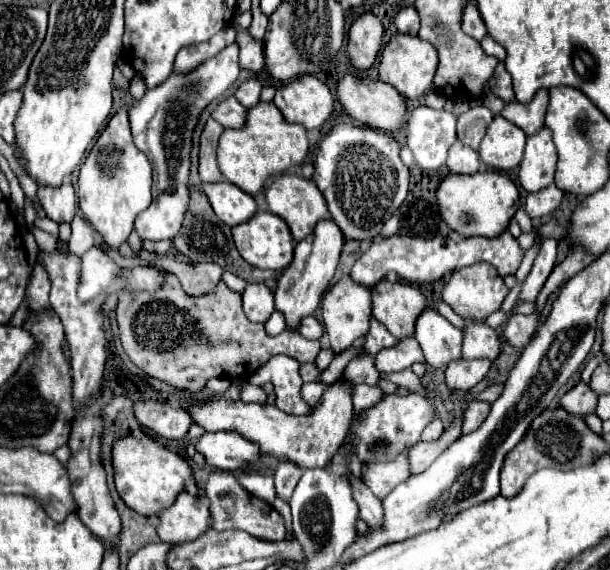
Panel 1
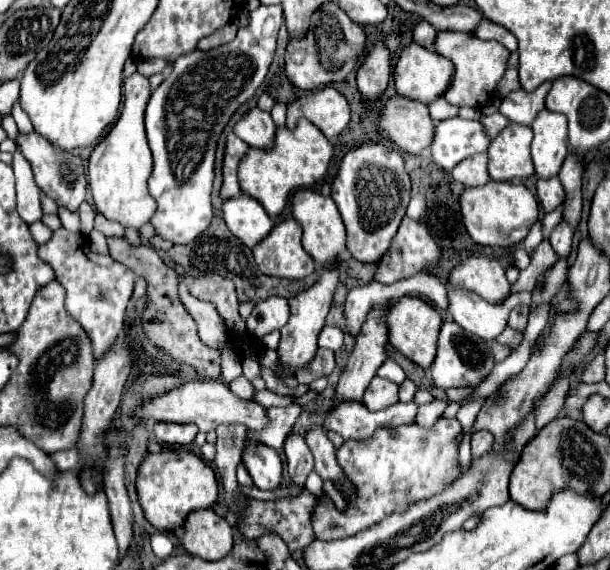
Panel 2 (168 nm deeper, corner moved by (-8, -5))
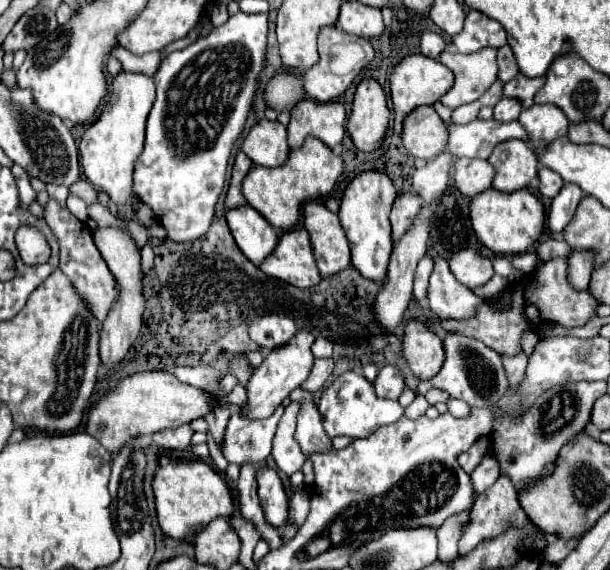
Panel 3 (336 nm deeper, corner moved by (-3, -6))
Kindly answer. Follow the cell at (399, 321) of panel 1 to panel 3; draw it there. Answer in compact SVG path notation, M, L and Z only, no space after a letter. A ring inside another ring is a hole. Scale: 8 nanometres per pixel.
M407 322L403 330L403 354L419 380L431 380L443 366L445 350L441 338L421 322Z

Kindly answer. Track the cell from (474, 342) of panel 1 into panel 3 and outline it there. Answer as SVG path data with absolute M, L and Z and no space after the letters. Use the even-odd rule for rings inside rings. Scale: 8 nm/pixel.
M443 256L433 258L435 266L429 278L429 308L437 318L471 318L475 306L481 302L467 286L457 282Z

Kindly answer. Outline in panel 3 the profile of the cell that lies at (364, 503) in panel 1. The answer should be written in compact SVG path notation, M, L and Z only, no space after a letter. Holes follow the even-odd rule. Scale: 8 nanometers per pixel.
M295 388L289 398L301 404L301 410L297 416L297 432L295 432L295 440L299 442L301 450L305 454L329 452L333 448L333 444L331 444L331 438L327 436L327 432L323 430L321 414L313 402L313 394L305 392L303 388Z

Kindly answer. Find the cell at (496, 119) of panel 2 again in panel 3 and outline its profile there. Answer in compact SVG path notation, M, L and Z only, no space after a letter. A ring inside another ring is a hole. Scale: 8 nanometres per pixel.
M503 98L497 106L495 106L495 120L499 122L511 122L517 120L521 114L523 106L517 98Z

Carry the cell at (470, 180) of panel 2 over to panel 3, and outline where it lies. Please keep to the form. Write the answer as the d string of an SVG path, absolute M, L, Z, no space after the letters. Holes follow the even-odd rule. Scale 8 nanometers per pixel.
M459 158L455 162L455 184L461 194L473 198L491 188L495 168L481 158Z

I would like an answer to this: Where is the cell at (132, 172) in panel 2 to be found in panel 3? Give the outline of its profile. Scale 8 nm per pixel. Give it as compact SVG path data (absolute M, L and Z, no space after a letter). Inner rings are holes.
M121 70L111 82L111 94L99 118L91 122L81 138L81 166L87 180L109 194L113 202L133 206L133 162L143 150L145 120L155 102L155 86L147 74Z

